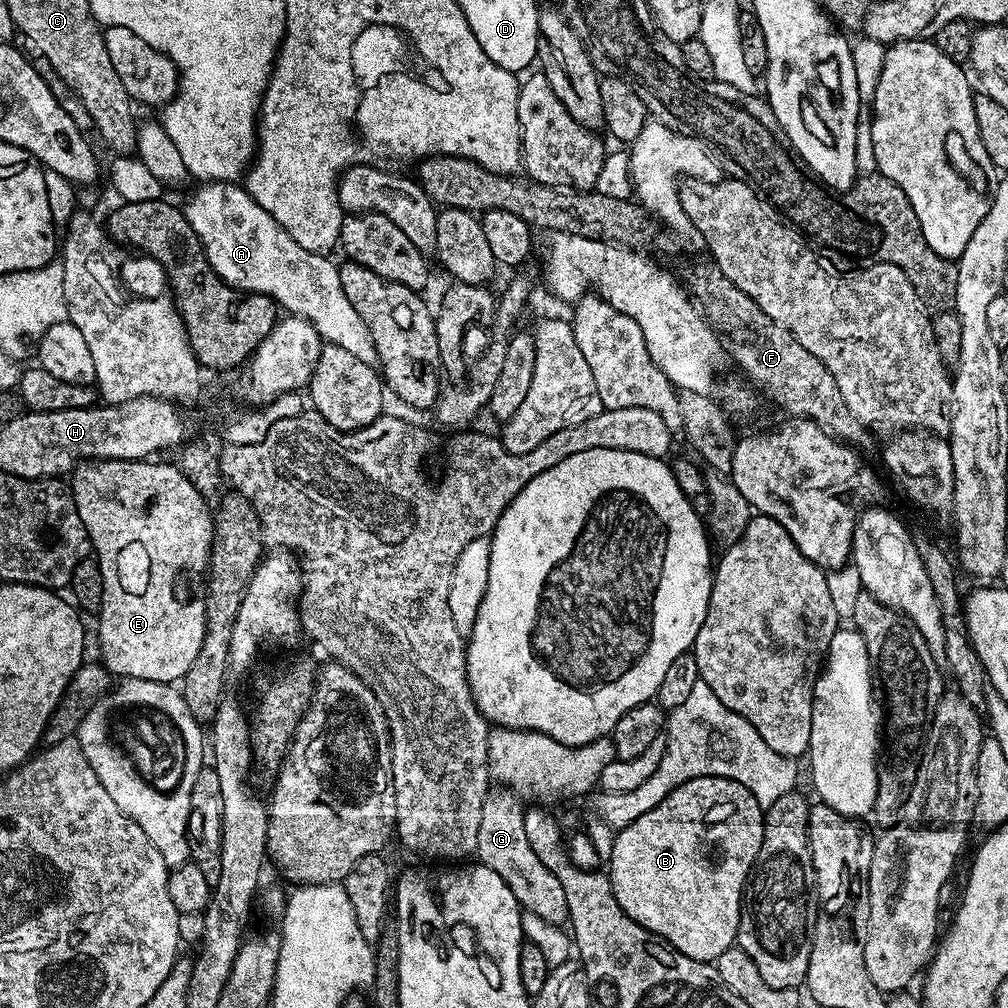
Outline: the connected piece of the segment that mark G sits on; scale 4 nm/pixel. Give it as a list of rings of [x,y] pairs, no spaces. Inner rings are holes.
[[[496,786],[489,791],[482,806],[482,823],[478,826],[478,846],[475,855],[479,863],[490,866],[506,886],[510,886],[510,894],[520,903],[523,911],[538,914],[538,918],[546,918],[546,922],[563,925],[568,918],[566,906],[566,890],[558,883],[558,877],[551,869],[542,866],[538,854],[530,850],[530,841],[526,838],[524,825],[525,805],[521,797],[511,788]]]

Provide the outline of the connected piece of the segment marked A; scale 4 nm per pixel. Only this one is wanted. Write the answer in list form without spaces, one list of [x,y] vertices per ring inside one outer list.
[[[209,180],[195,186],[197,188],[193,190],[192,197],[182,204],[182,211],[186,222],[190,222],[194,234],[200,239],[202,250],[218,278],[225,280],[231,288],[241,294],[269,296],[285,313],[308,320],[314,326],[314,330],[318,330],[321,341],[342,346],[342,350],[354,354],[354,358],[360,358],[367,364],[377,363],[374,338],[366,322],[358,318],[358,310],[350,306],[346,293],[342,290],[342,278],[337,261],[328,260],[332,258],[323,252],[311,252],[306,250],[306,246],[298,246],[298,242],[294,242],[290,234],[286,234],[284,227],[274,222],[274,218],[270,218],[270,214],[266,214],[266,210],[262,210],[258,202],[254,202],[243,183]]]

